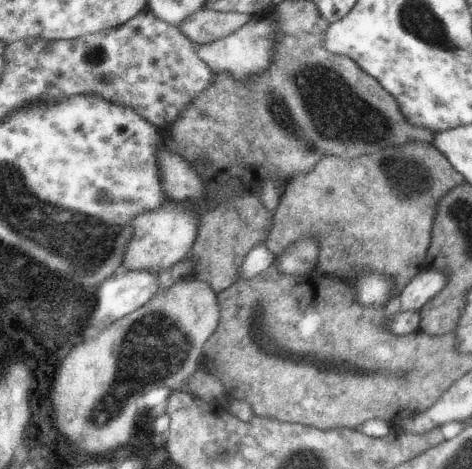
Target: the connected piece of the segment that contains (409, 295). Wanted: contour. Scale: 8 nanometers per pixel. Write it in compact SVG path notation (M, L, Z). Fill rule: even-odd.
M440 271L418 273L404 288L394 307L398 311L420 311L432 298L447 287L449 277Z

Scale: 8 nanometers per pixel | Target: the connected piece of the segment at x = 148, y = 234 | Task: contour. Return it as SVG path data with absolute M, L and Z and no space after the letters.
M166 201L155 211L148 211L133 219L135 235L128 243L123 258L122 269L126 271L148 271L162 274L182 261L192 250L197 237L199 215L189 204L172 204Z

